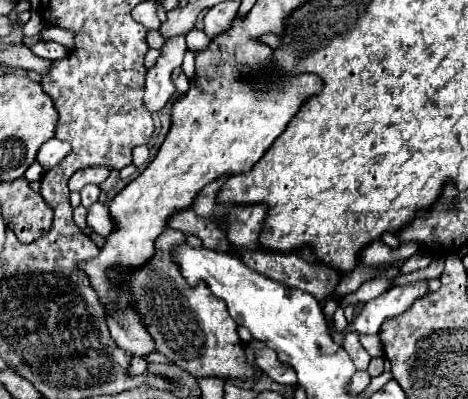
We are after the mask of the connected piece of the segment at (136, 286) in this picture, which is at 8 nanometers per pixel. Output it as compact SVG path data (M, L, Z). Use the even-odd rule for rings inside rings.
M167 228L155 242L155 258L147 266L127 274L127 288L135 298L135 308L147 324L147 330L155 338L157 352L163 352L197 380L221 378L251 382L255 368L247 362L237 324L227 314L225 302L215 298L207 286L195 286L195 290L191 290L179 270L171 266L171 246L179 242L185 242L185 234Z

